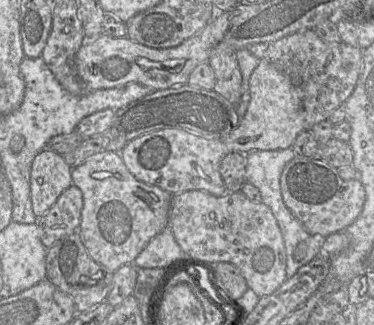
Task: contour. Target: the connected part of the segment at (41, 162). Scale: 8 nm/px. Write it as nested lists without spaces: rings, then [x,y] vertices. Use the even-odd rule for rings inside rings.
[[[43,149],[35,156],[30,171],[30,198],[37,218],[73,184],[71,170],[63,156],[51,149]]]

